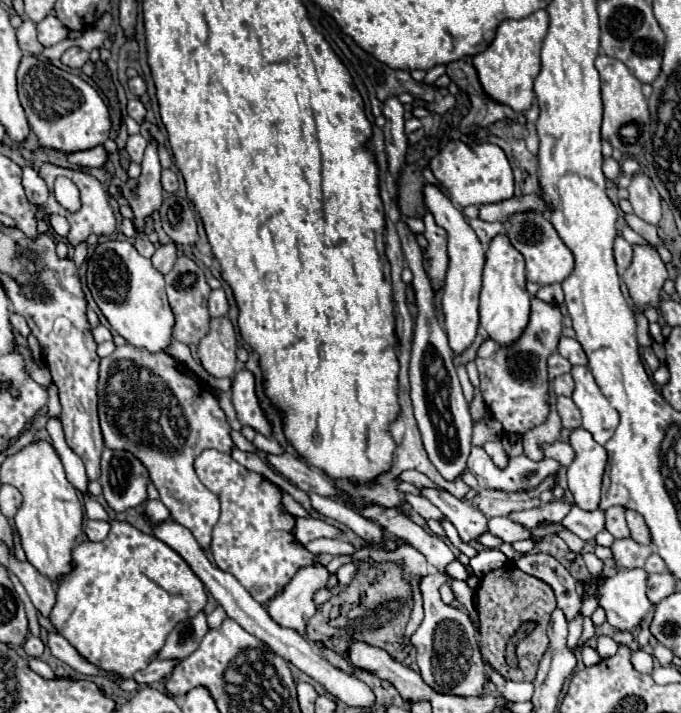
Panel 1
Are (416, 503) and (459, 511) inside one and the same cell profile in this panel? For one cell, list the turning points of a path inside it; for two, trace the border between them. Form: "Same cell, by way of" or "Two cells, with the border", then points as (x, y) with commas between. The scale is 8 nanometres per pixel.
Two cells, with the border (421, 496), (426, 497), (428, 501), (436, 505), (447, 517), (447, 520)

